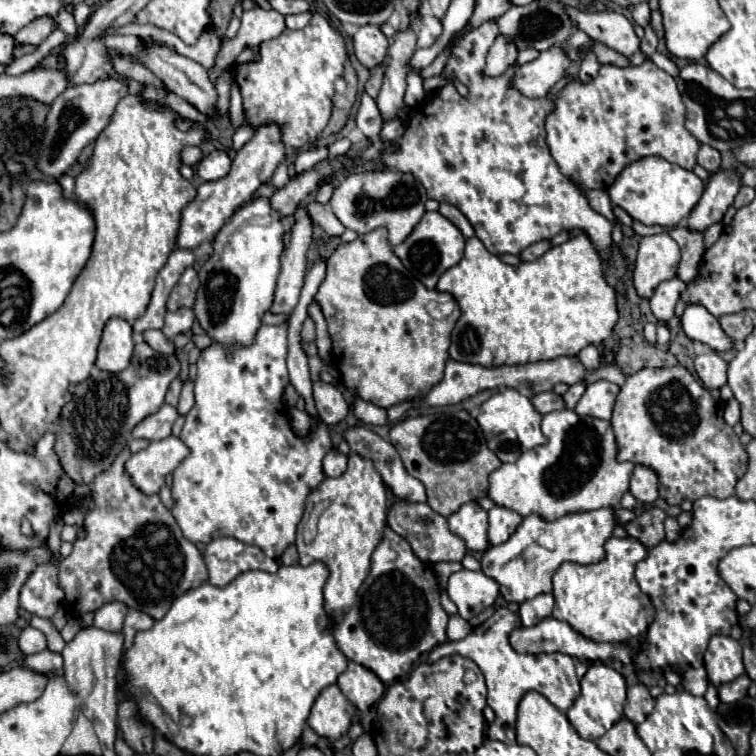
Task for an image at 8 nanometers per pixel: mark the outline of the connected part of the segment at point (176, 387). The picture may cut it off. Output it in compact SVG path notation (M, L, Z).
M179 378L171 382L169 392L167 392L167 396L165 396L165 402L167 402L167 404L177 406L177 400L179 400L179 394L181 394L181 386L183 386L183 384L181 384L181 380L179 380Z

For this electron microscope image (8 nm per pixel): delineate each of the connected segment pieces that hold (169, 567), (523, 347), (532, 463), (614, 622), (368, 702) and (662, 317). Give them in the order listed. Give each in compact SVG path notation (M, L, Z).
M125 446L123 452L119 452L119 456L113 460L111 468L107 468L107 472L101 472L99 476L95 476L95 480L93 480L93 502L95 502L95 508L85 516L85 532L87 532L87 536L85 536L83 540L75 540L75 542L73 542L73 552L61 562L61 568L59 568L59 584L61 584L61 588L65 590L67 604L73 604L77 612L95 612L101 604L111 602L111 600L119 600L119 602L127 604L129 608L147 612L149 616L153 616L155 620L159 620L159 618L165 616L165 612L169 610L171 602L173 602L177 596L181 596L183 592L187 592L187 590L191 590L191 588L197 588L197 586L201 586L203 582L207 582L207 566L205 566L205 562L203 562L201 552L195 548L195 544L191 544L189 540L183 538L183 534L181 534L181 530L179 530L179 524L175 522L173 514L163 506L163 502L159 500L159 496L157 496L157 494L155 494L155 496L147 496L147 494L139 492L139 488L135 488L131 476L127 476L127 470L125 470L125 462L127 462L129 458L131 458L131 452L129 452L129 446Z
M583 232L561 246L553 246L541 258L533 262L521 262L519 266L501 262L497 256L487 252L479 238L469 238L463 260L443 272L437 282L437 290L453 294L461 308L461 318L457 320L451 334L449 356L469 364L501 366L553 360L557 356L575 356L589 344L601 344L611 336L619 318L615 290L607 284L603 268L603 258L599 256L591 238Z
M555 410L543 416L541 430L547 438L545 444L535 446L533 450L523 452L513 464L501 464L495 472L489 476L489 488L487 496L503 508L511 508L519 516L537 514L545 520L557 520L571 512L585 512L585 510L597 510L597 508L617 508L621 502L621 496L629 490L629 478L633 472L633 464L629 462L617 462L617 444L611 430L611 424L607 420L597 418L581 418L573 410Z
M611 536L605 542L605 560L589 566L569 562L561 564L561 568L553 576L553 618L567 622L571 628L575 628L575 632L587 636L589 640L617 644L639 638L645 632L647 624L653 620L653 606L649 598L639 590L633 574L635 564L645 556L647 548L639 540L631 536Z
M349 662L347 670L339 674L337 686L363 714L385 694L385 684L365 666Z
M677 276L659 284L653 298L649 300L651 310L659 322L669 322L675 316L673 310L675 310L675 304L679 302L679 294L683 290L685 290L685 282L679 280Z

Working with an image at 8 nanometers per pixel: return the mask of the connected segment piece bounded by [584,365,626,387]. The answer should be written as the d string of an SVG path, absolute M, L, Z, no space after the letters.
M607 365L596 372L590 374L584 379L585 384L588 386L599 379L605 379L610 382L622 386L626 380L626 376L622 374L616 366Z

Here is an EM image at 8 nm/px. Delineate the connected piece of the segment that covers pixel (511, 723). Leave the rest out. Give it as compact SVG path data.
M497 608L491 618L487 618L483 624L475 626L469 632L469 636L465 636L463 640L443 642L427 654L429 664L437 662L443 656L461 654L465 658L471 658L479 666L479 670L485 676L487 690L489 690L487 704L495 712L495 722L489 724L487 738L499 740L503 744L515 744L515 714L517 714L517 704L525 692L535 690L535 692L543 694L561 712L567 710L580 694L580 679L575 676L575 662L571 656L561 654L561 652L537 654L537 656L517 654L509 646L509 640L507 640L509 632L519 628L519 626L521 626L521 620L517 614L509 612L507 608Z

